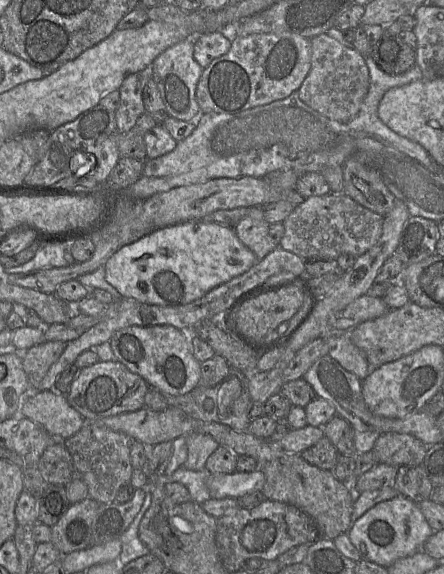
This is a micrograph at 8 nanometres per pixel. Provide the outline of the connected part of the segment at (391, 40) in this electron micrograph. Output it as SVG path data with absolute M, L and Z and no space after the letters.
M384 29L380 39L371 47L371 57L389 75L400 75L416 62L415 49L400 40L397 34Z

